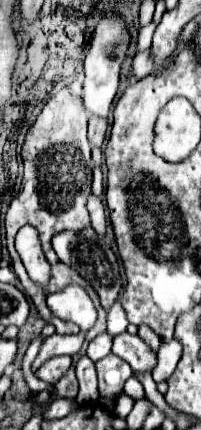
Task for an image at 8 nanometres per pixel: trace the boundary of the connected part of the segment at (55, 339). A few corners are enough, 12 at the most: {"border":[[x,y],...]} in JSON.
{"border":[[84,334],[44,338],[32,364],[36,372],[48,358],[76,354]]}

